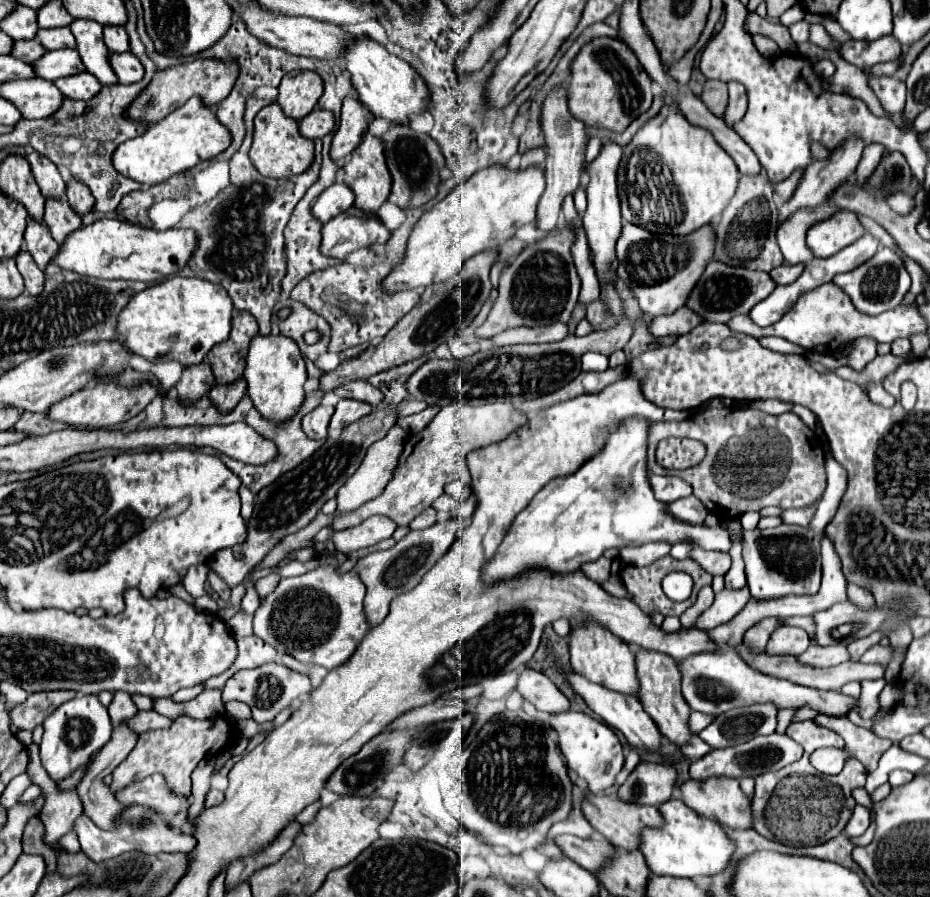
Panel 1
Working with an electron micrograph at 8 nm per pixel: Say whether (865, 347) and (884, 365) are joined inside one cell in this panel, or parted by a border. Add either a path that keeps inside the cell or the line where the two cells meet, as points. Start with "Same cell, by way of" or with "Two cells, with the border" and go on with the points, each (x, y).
Two cells, with the border (848, 365), (850, 368), (853, 368), (853, 371), (861, 372), (866, 367), (866, 364), (869, 364), (877, 355)

